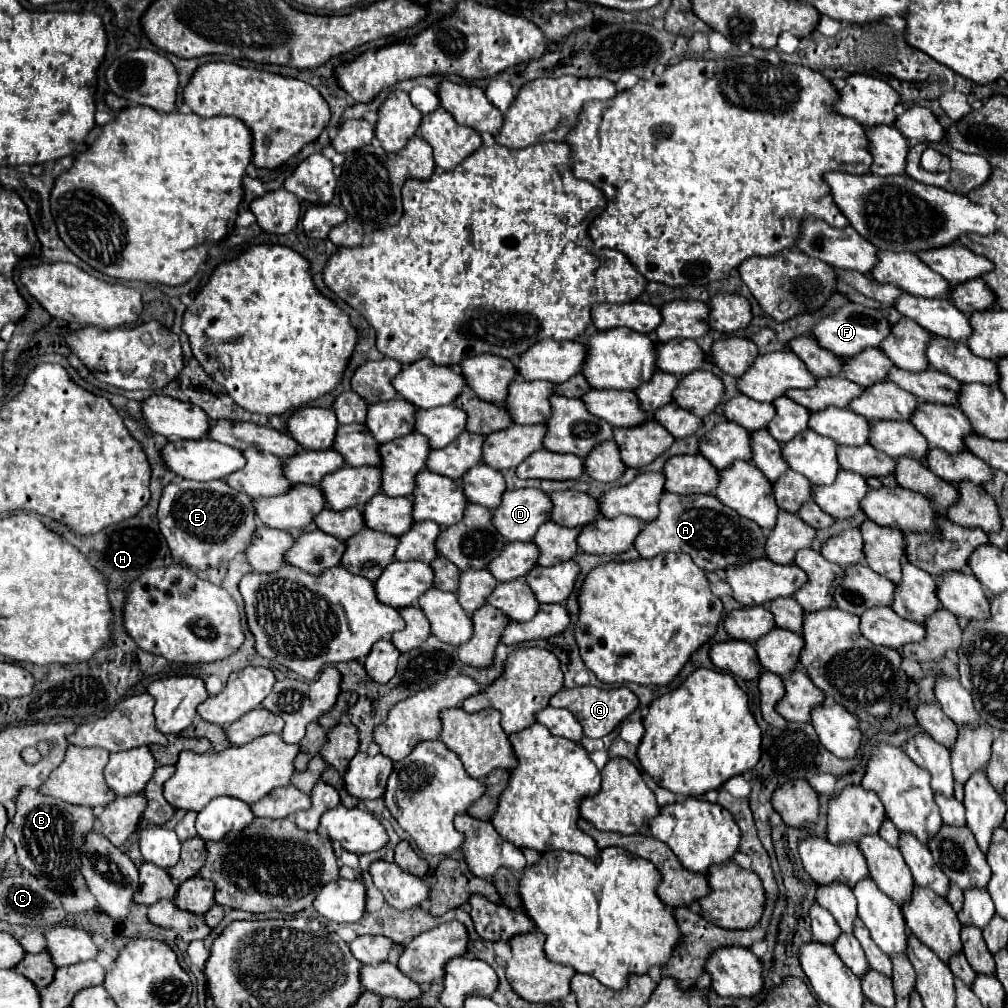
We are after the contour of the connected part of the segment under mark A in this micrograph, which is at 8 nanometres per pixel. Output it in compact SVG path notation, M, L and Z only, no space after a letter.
M664 492L660 496L660 514L652 522L644 524L644 528L636 536L634 548L638 550L638 554L642 558L654 558L660 552L684 552L684 554L692 556L694 564L698 564L702 570L714 572L714 570L726 570L732 564L746 564L750 560L762 558L764 542L766 542L766 536L756 522L750 522L750 520L738 516L734 510L728 510L728 506L720 504L714 496L710 496L710 494L680 496L680 494Z

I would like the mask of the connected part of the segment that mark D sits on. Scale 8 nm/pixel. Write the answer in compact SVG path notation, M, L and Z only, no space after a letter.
M538 488L506 490L500 506L492 510L492 526L510 542L530 542L536 530L550 520L550 510L548 494Z

